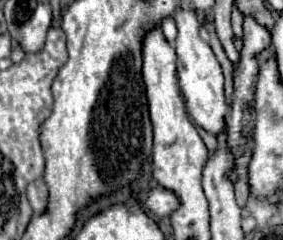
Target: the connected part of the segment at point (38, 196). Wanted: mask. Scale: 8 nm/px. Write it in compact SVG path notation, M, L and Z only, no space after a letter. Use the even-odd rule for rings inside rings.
M37 179L37 181L33 181L33 183L27 187L27 197L29 197L29 203L31 203L35 215L45 213L49 191L47 191L47 185L45 185L43 179Z

